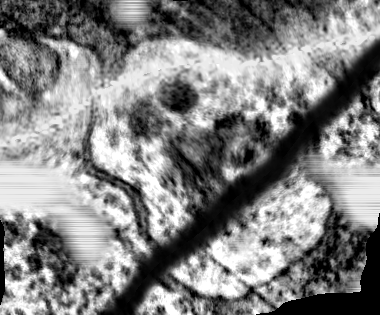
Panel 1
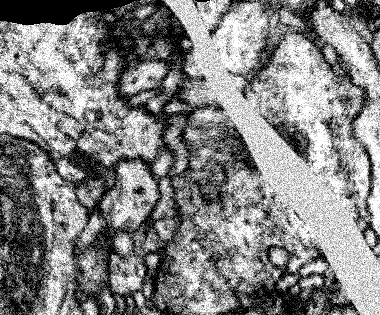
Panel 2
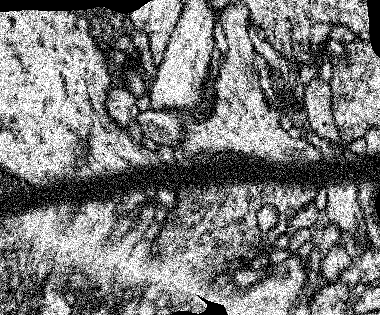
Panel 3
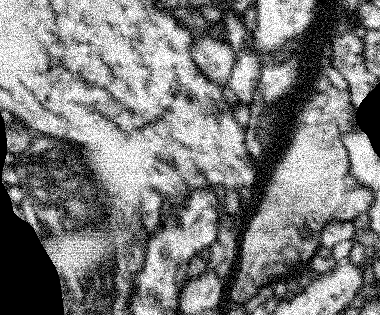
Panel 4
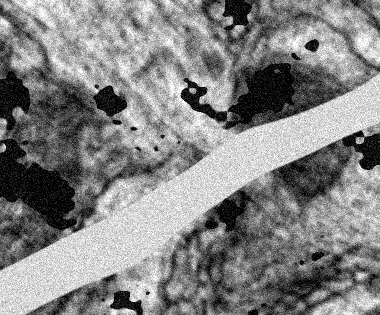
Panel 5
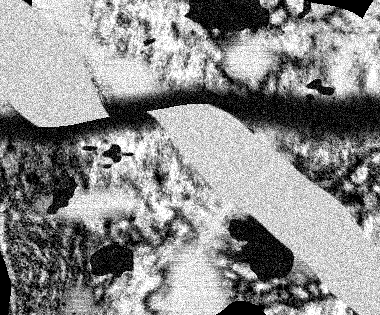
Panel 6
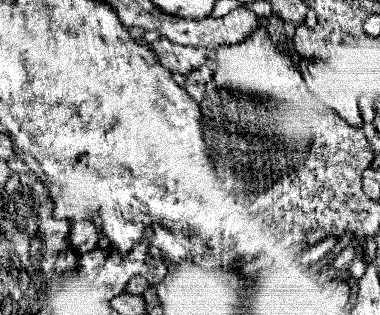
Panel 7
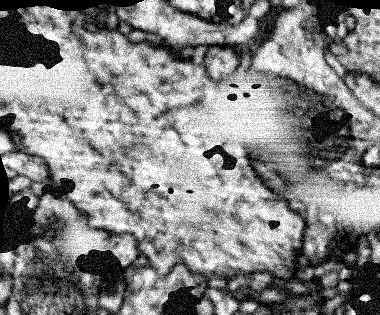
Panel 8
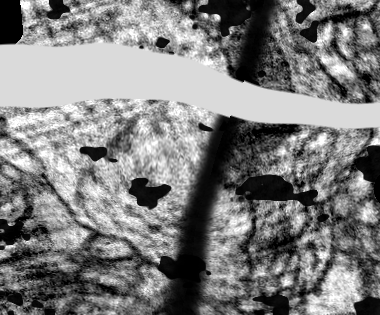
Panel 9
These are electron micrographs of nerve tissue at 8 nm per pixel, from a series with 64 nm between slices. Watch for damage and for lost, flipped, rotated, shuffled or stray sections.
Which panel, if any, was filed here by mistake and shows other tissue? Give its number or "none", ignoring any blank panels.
1

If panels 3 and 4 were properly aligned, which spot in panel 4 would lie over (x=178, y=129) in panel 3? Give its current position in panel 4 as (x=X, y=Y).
(x=264, y=89)

